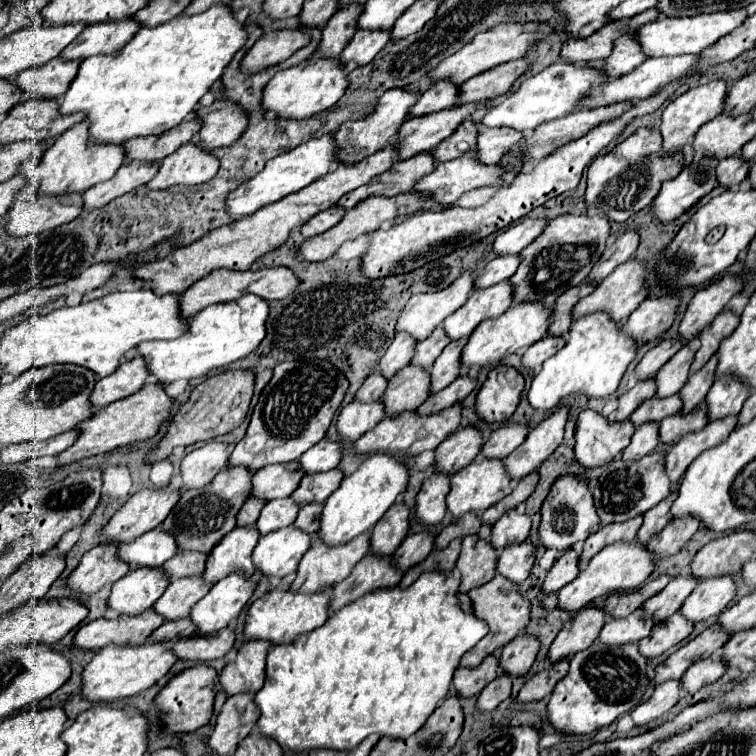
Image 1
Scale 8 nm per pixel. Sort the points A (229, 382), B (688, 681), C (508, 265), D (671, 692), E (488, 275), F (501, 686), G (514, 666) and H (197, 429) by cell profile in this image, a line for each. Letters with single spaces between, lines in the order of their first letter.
A H
B
C E
D
F
G

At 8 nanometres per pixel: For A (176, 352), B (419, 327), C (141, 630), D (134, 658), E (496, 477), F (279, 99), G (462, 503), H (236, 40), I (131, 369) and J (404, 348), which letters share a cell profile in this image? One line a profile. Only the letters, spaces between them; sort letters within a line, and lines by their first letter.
A
B
C
D
E G
F
H
I
J

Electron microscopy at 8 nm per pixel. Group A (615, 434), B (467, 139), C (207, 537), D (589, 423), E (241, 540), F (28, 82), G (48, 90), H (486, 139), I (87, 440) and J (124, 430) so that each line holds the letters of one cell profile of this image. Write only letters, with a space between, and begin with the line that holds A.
A D
B
C
E
F G
H
I J

